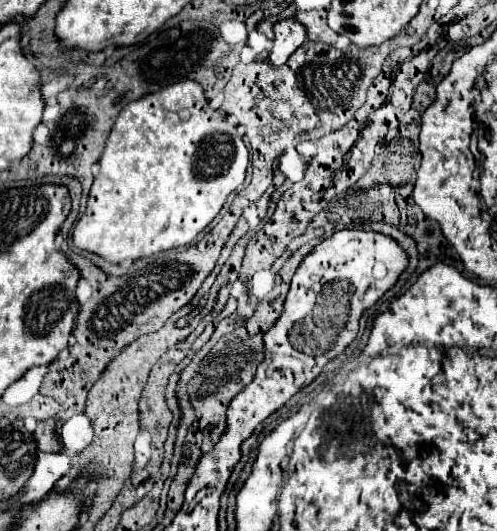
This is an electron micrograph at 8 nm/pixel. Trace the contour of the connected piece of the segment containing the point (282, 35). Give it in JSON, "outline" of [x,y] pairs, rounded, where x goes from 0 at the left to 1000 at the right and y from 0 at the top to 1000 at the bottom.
{"outline":[[[592,32],[563,36],[551,47],[551,89],[539,104],[543,122],[559,126],[571,122],[575,111],[612,81],[616,73],[616,51],[600,43]]]}

